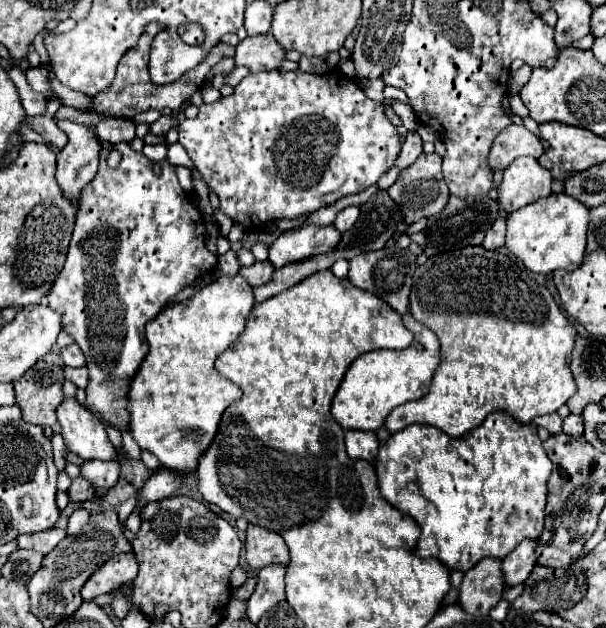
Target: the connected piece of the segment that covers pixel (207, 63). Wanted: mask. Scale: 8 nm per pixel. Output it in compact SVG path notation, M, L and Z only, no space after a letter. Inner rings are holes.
M152 23L146 27L144 35L140 37L140 41L120 59L120 65L118 65L118 73L116 73L116 79L112 81L112 85L108 85L102 93L98 93L92 103L94 103L94 111L96 113L104 113L104 115L114 115L114 117L128 117L132 119L134 115L138 113L144 113L144 111L150 111L150 109L172 109L172 111L178 111L182 107L184 101L188 101L196 91L200 91L206 83L206 75L210 73L210 69L224 57L234 57L234 51L236 47L232 45L226 45L226 43L218 43L210 55L196 67L196 69L190 69L184 77L180 77L180 81L174 81L172 85L156 85L152 83L150 79L150 73L148 73L148 57L150 57L150 43L154 39L154 35L160 31L160 25Z

